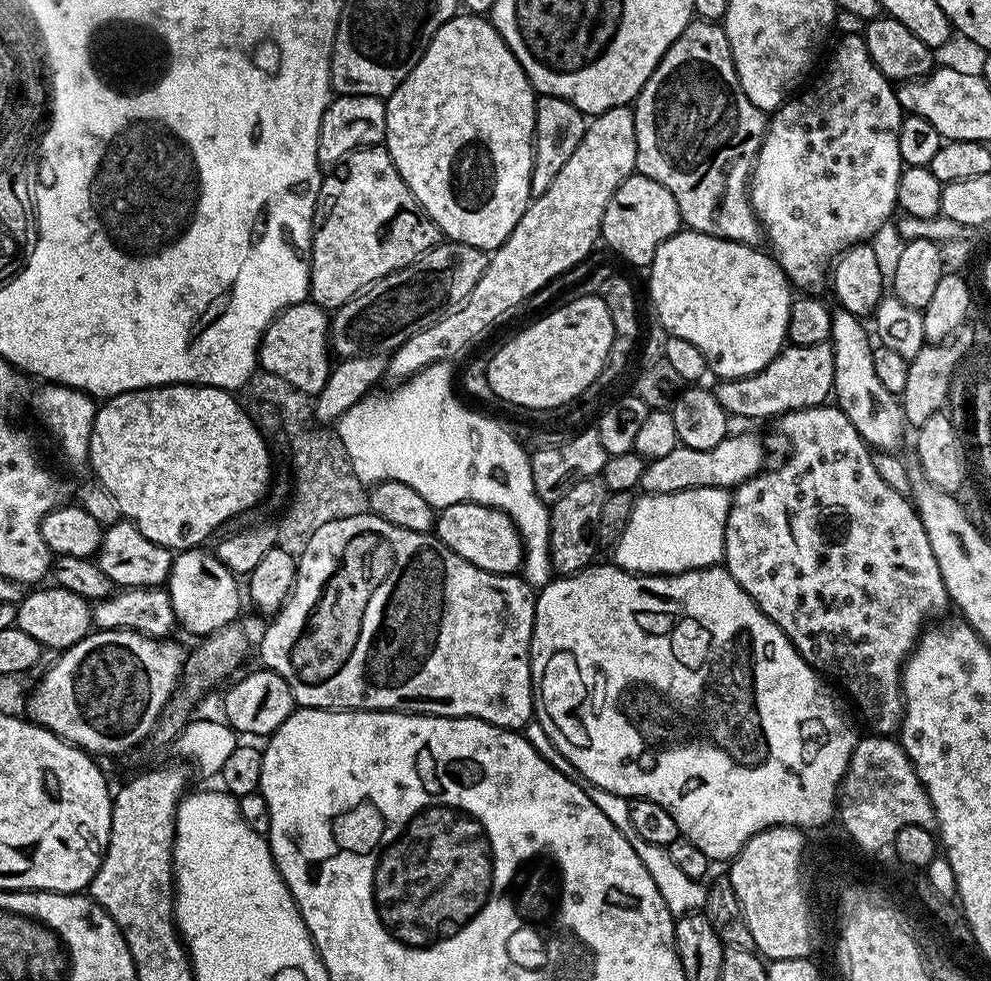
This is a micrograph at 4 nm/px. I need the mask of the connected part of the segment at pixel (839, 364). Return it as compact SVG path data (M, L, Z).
M843 310L832 314L832 353L834 354L834 393L835 407L841 408L850 418L854 430L872 450L896 450L904 440L906 425L904 411L899 399L882 386L878 373L874 371L873 337L864 329L865 321L859 316Z

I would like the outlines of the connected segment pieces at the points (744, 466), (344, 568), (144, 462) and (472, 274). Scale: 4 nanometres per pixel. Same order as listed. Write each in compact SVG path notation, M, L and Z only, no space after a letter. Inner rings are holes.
M740 432L728 435L718 446L710 446L710 450L690 450L678 446L670 450L663 458L654 458L644 465L644 473L640 479L639 491L649 496L658 494L674 494L691 488L735 489L750 476L761 471L764 460L764 448L760 440L752 432Z
M371 514L363 516L355 516L354 518L338 518L338 522L326 522L326 526L321 526L315 534L314 538L310 538L310 542L306 542L306 550L298 558L296 566L296 585L285 600L279 612L271 617L272 620L268 624L268 629L264 632L264 637L260 640L260 656L263 667L268 668L274 674L278 674L286 682L286 686L290 686L292 697L296 699L297 705L301 708L331 708L333 710L403 710L405 712L414 712L425 716L451 716L453 718L467 718L470 720L484 720L488 724L493 724L495 728L506 728L509 730L523 729L523 724L533 719L534 701L532 699L532 631L534 630L534 622L536 621L536 598L537 593L531 584L519 575L499 576L493 572L482 570L478 566L474 566L470 562L466 562L466 558L458 558L458 554L454 554L454 550L447 548L439 538L432 532L415 532L414 530L402 530L402 526L394 526L390 522L386 522L382 518Z
M162 384L159 388L135 388L132 392L123 392L117 396L109 396L97 407L94 426L88 443L87 463L92 464L92 472L97 476L99 487L109 492L118 502L120 515L132 521L134 527L142 530L150 542L158 542L158 546L166 546L173 550L198 548L205 543L204 539L219 524L248 512L268 492L268 483L272 480L272 456L268 453L268 444L256 424L244 413L244 408L235 400L233 393L227 388L210 388L199 384Z
M446 242L397 272L374 281L335 309L330 322L330 348L337 357L391 354L406 338L434 326L447 312L460 307L488 265L485 249Z

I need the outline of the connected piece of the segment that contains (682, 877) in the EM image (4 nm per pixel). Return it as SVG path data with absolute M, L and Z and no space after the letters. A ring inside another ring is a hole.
M585 783L583 790L590 798L590 802L594 802L594 806L598 806L598 810L602 810L602 814L606 814L610 822L614 822L622 838L626 838L626 842L634 846L634 854L638 854L638 858L642 858L642 866L650 870L650 878L654 878L654 886L658 886L658 894L662 894L662 902L666 902L673 917L679 918L687 916L690 912L700 912L706 902L707 887L699 880L686 878L686 874L682 874L682 870L678 870L677 864L671 860L667 848L658 846L654 842L646 842L646 838L639 836L638 830L634 830L634 822L630 822L629 797L619 796L610 790L602 790L602 786L594 786L590 783Z

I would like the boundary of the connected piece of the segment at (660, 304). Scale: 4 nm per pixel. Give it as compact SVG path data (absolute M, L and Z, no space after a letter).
M681 230L676 232L654 254L648 276L648 292L652 295L652 304L656 307L655 319L662 325L669 336L686 338L686 342L694 342L698 350L702 350L702 358L706 358L708 372L716 375L720 380L733 380L754 374L762 370L768 363L778 355L780 349L785 347L788 338L788 323L790 322L790 306L794 299L794 289L788 282L788 276L781 270L780 265L767 251L759 252L759 247L751 244L739 244L736 240L723 240L710 234L702 234L691 230Z

